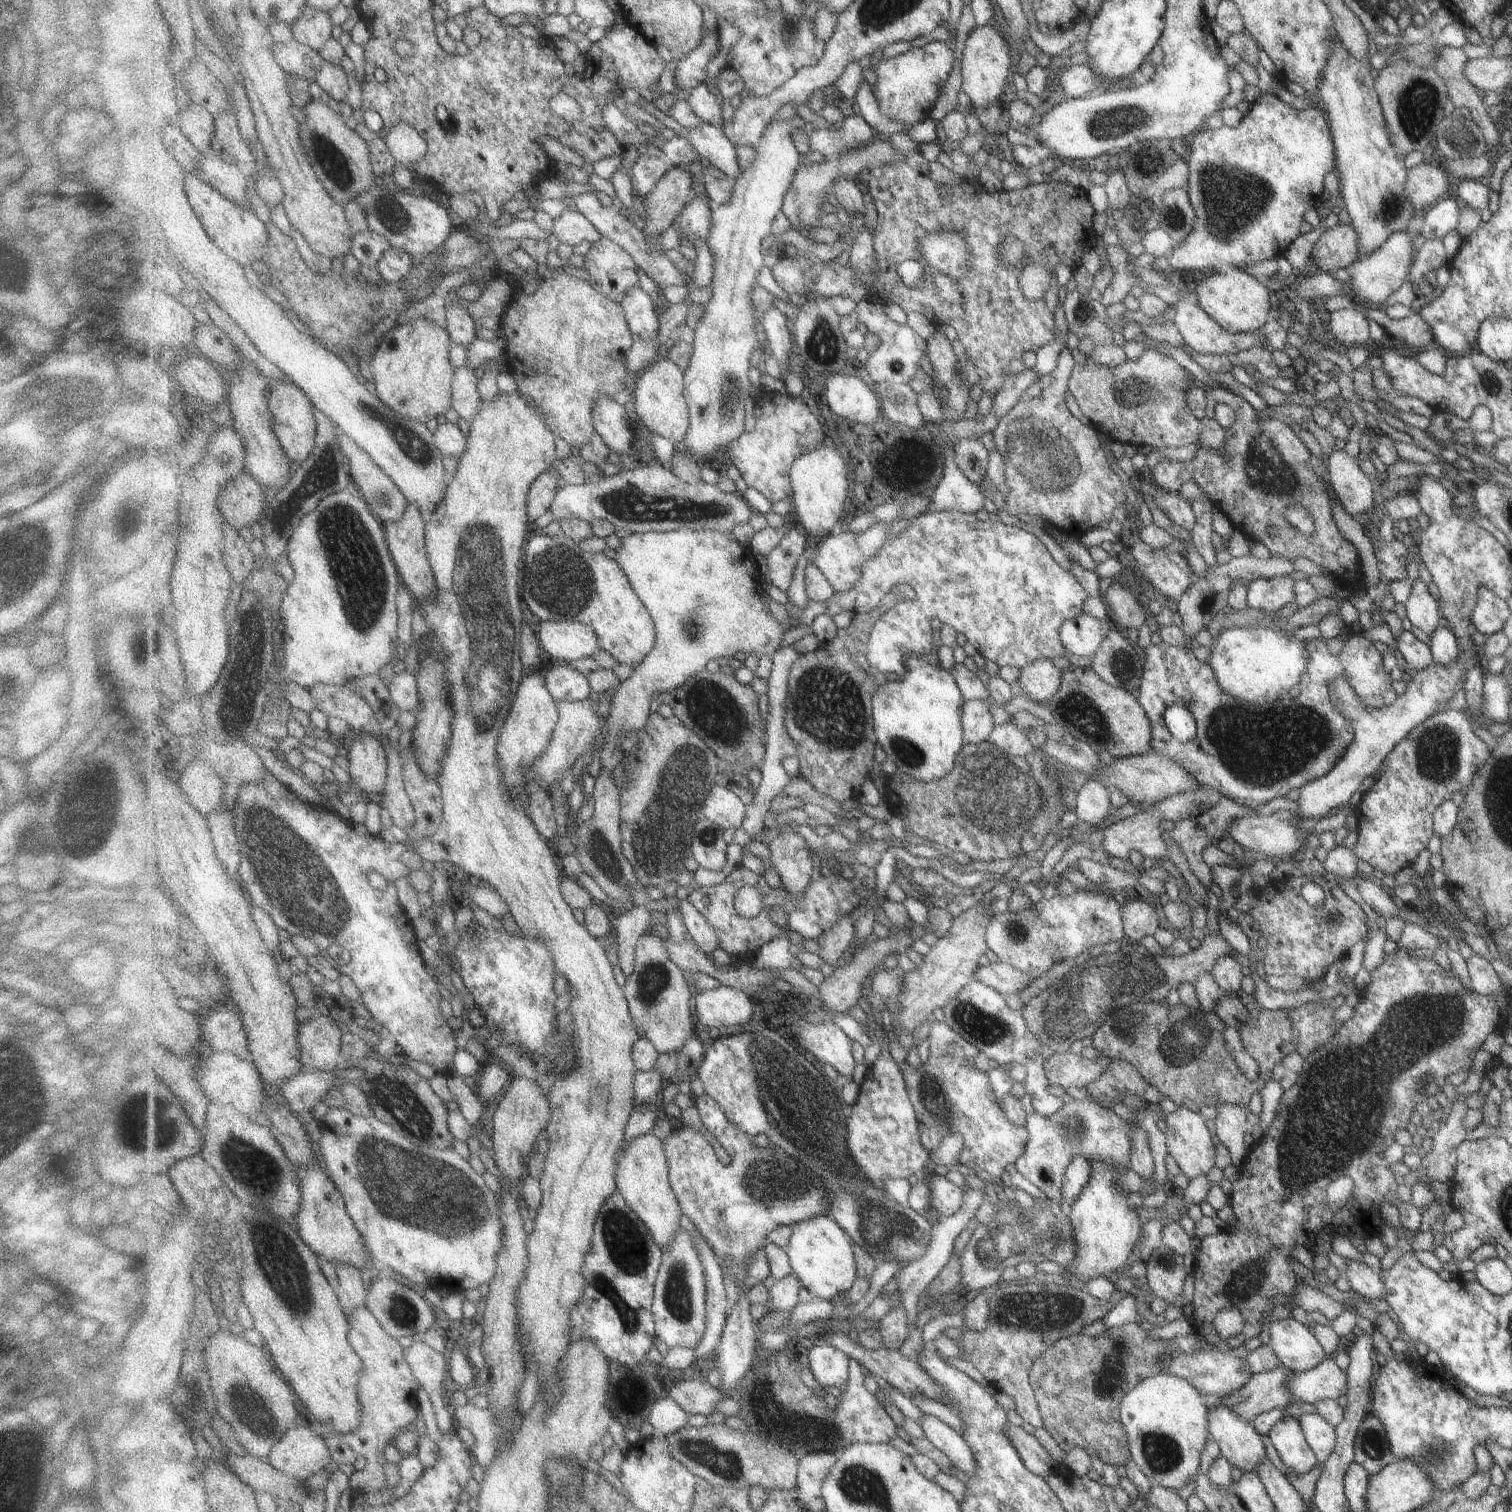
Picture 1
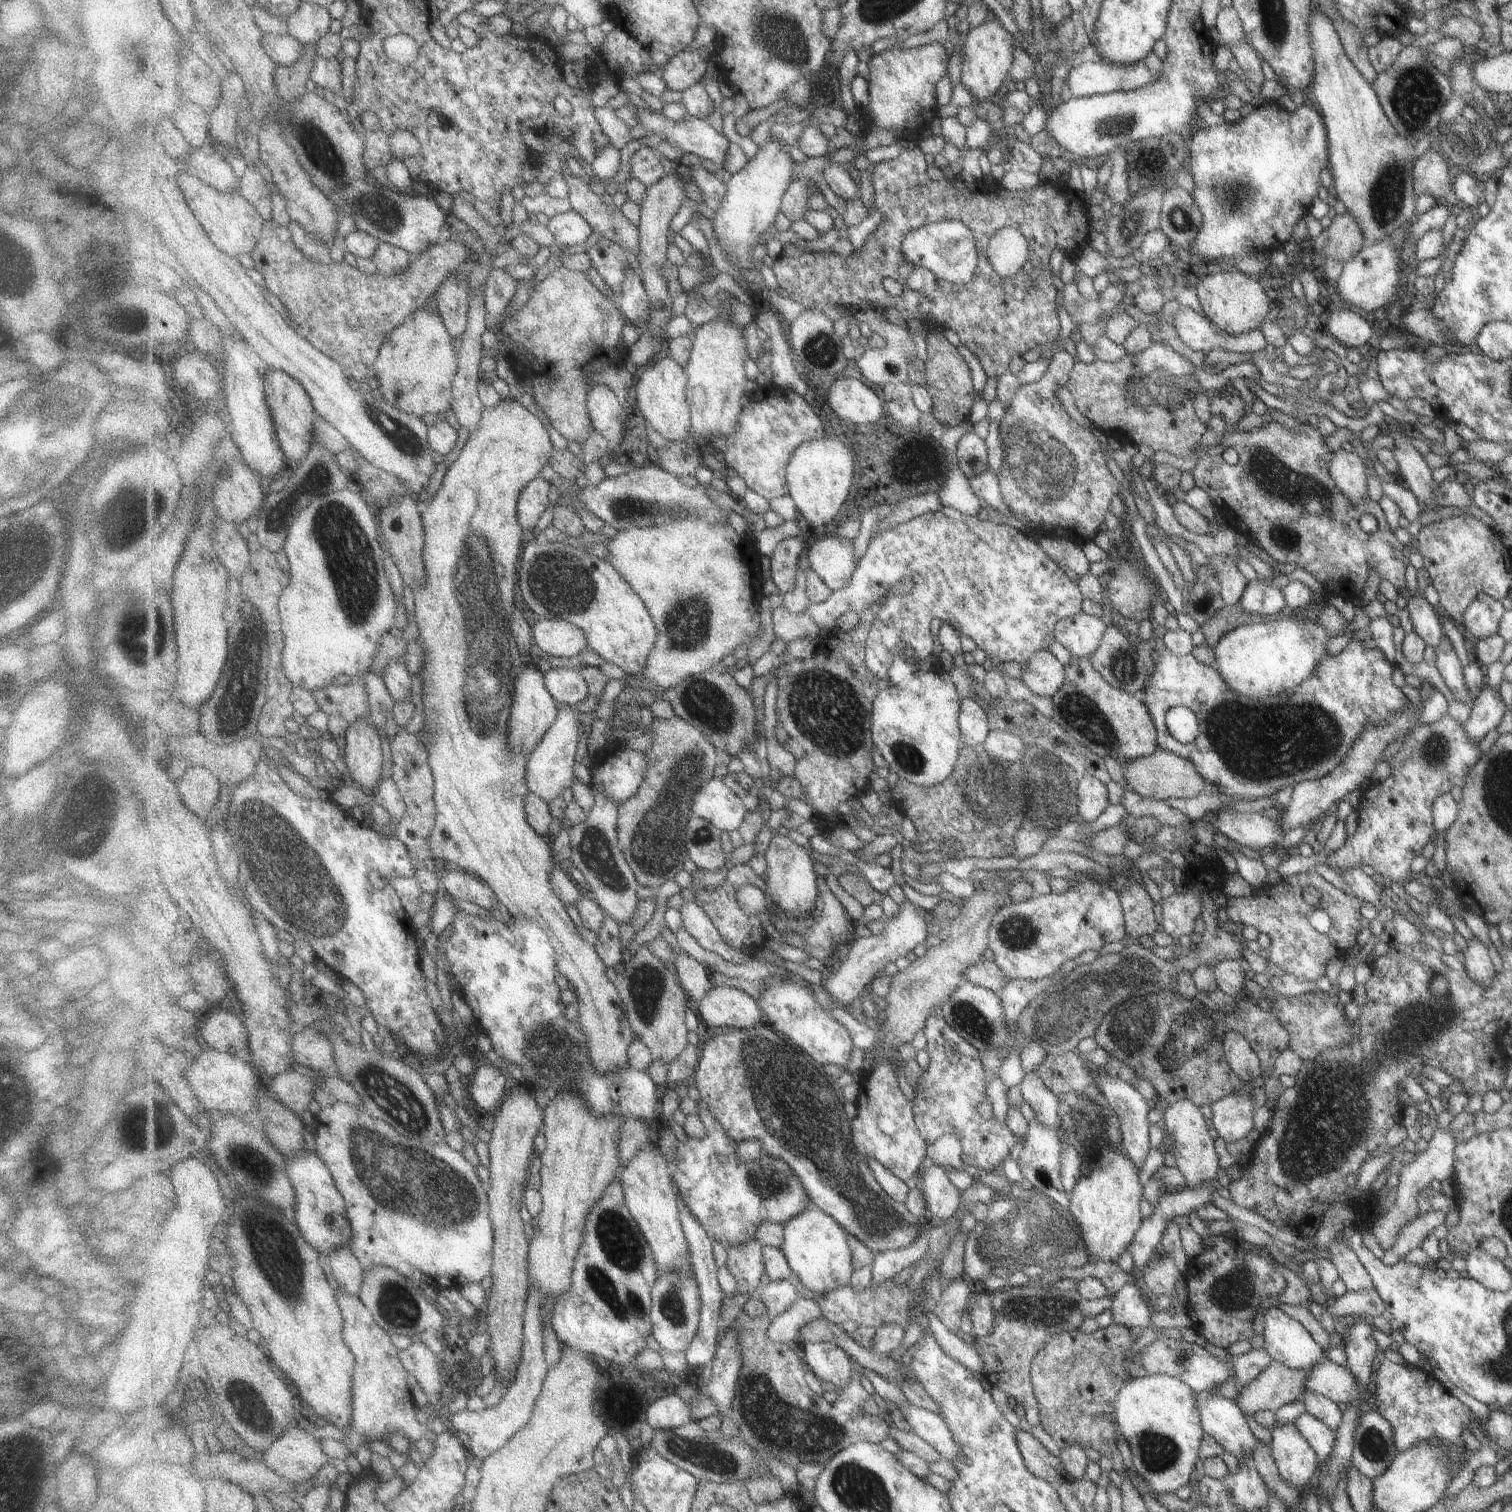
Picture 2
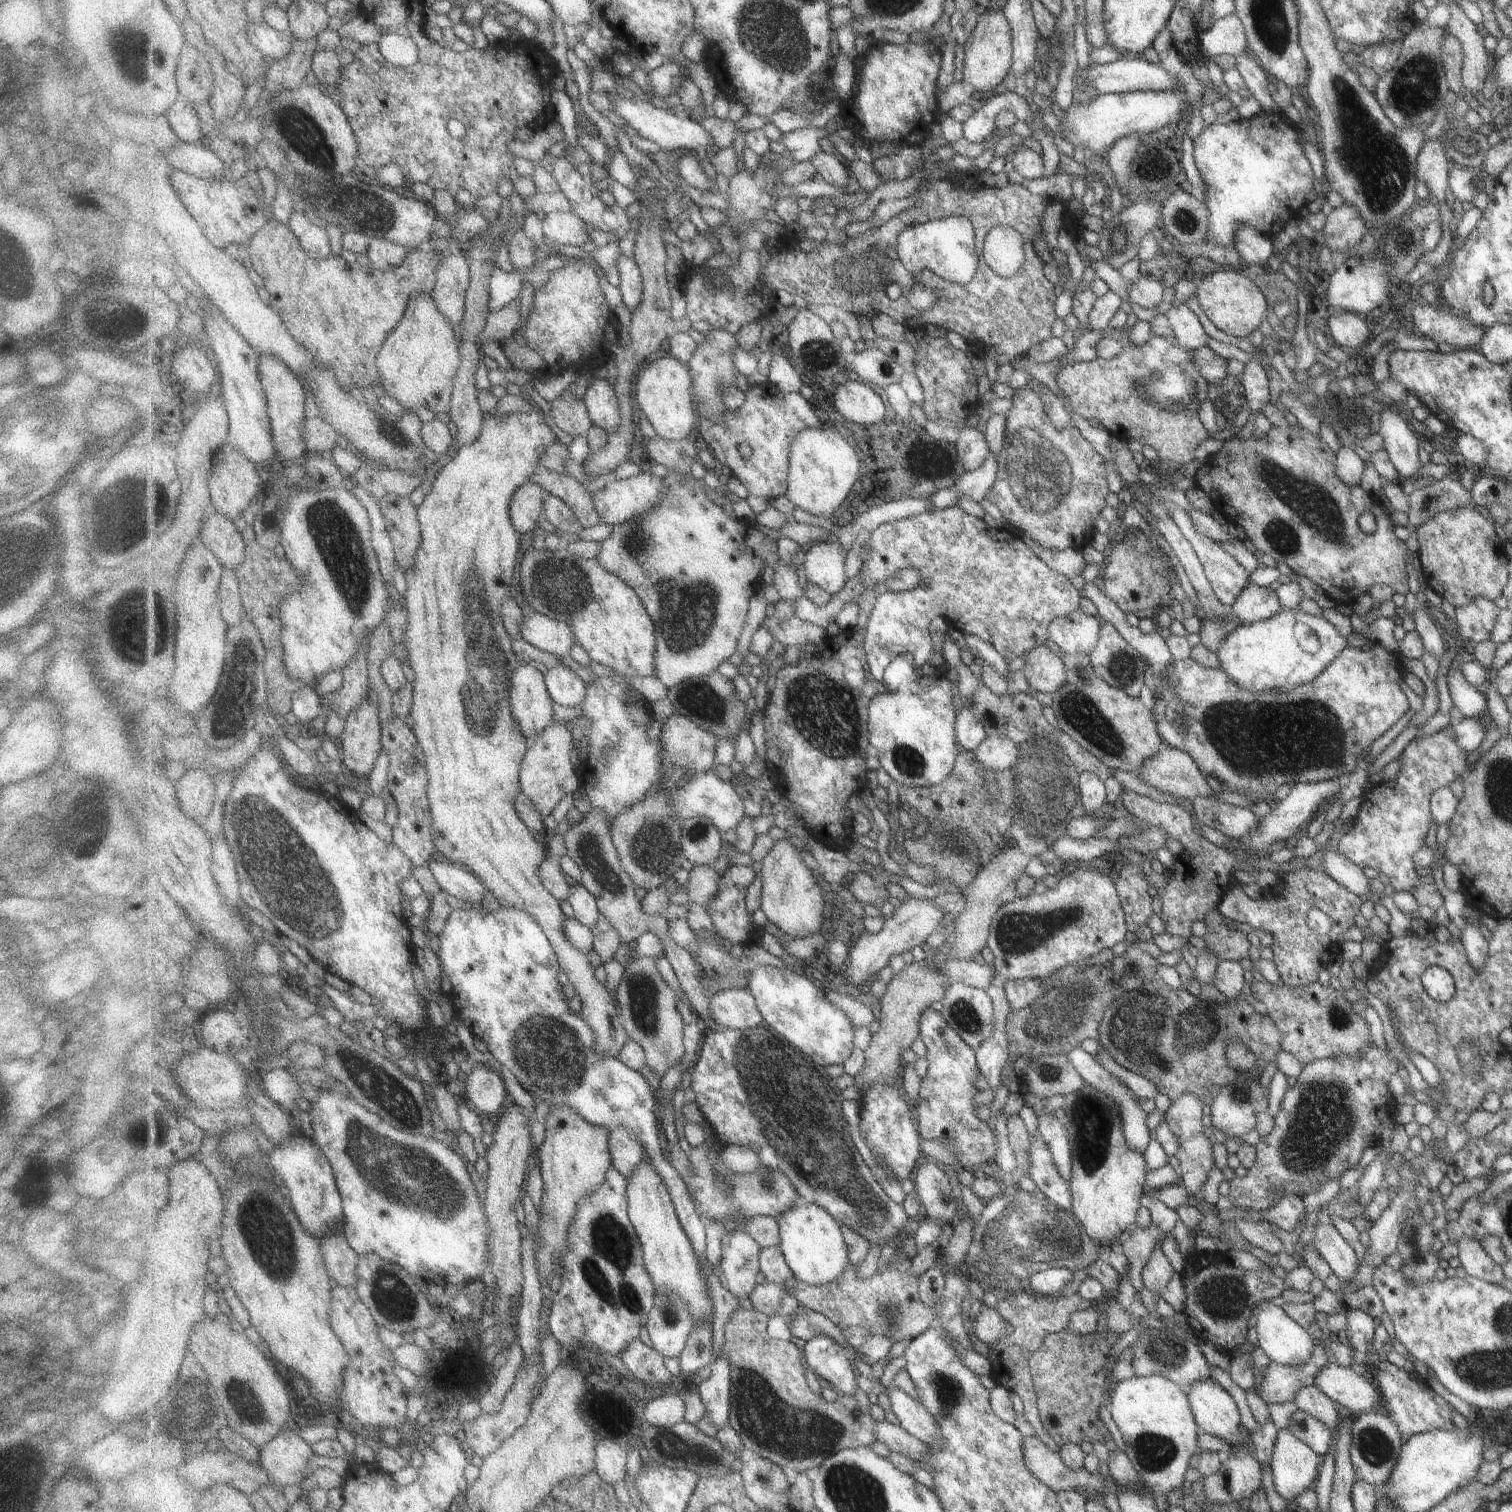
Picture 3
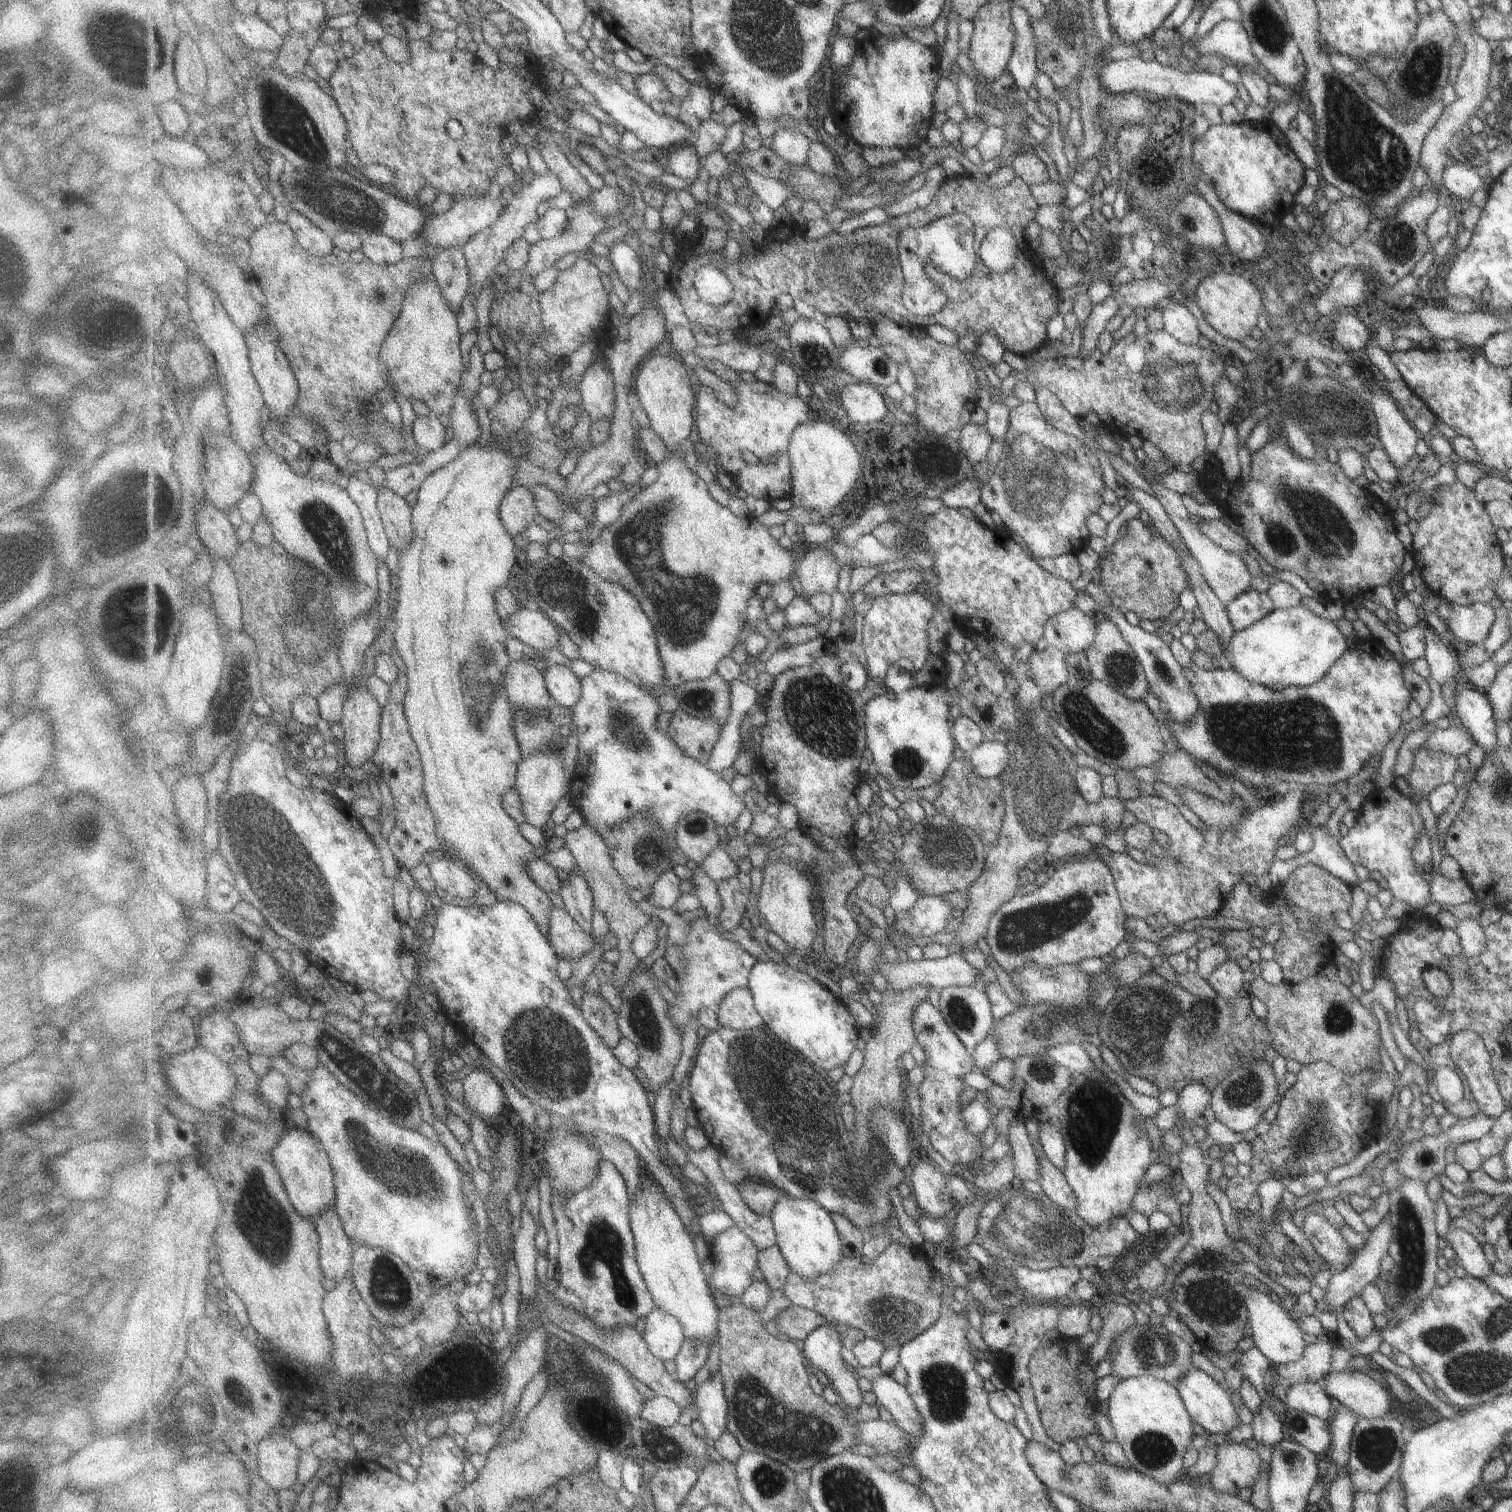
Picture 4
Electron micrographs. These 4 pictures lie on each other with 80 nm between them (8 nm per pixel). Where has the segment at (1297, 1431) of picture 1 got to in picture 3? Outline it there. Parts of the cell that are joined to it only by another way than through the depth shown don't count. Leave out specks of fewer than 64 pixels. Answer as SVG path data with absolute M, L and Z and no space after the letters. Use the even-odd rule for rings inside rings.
M1287 1429L1277 1431L1269 1466L1273 1488L1281 1498L1284 1498L1286 1506L1315 1480L1319 1470L1316 1454L1306 1444L1298 1441Z

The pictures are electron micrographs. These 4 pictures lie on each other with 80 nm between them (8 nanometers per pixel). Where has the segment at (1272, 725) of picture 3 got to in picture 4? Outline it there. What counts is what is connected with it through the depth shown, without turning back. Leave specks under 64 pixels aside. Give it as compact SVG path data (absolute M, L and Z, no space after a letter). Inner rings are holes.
M1368 636L1367 638L1356 639L1353 645L1353 648L1348 648L1344 654L1341 654L1341 656L1333 662L1333 665L1328 669L1328 673L1323 674L1323 677L1319 678L1317 682L1303 687L1283 687L1283 690L1279 690L1279 692L1273 692L1273 690L1265 686L1249 682L1249 680L1245 680L1241 674L1237 674L1235 670L1223 667L1215 670L1203 670L1191 663L1191 666L1183 668L1182 672L1183 678L1185 678L1187 684L1189 684L1189 690L1193 692L1193 696L1195 696L1195 700L1197 700L1197 710L1195 710L1195 714L1193 714L1187 722L1173 722L1169 716L1165 716L1168 720L1166 730L1170 735L1170 740L1177 744L1178 749L1186 752L1188 756L1193 756L1195 760L1200 760L1210 765L1219 773L1230 774L1231 777L1234 777L1244 786L1247 786L1247 788L1255 786L1255 788L1260 789L1265 794L1267 794L1267 791L1271 789L1271 786L1273 786L1275 782L1285 782L1292 787L1315 784L1336 788L1354 779L1371 757L1376 757L1376 768L1372 773L1372 778L1374 778L1377 768L1379 767L1379 762L1381 761L1383 748L1389 740L1393 738L1402 724L1411 698L1410 693L1403 683L1401 667L1392 658L1392 655L1386 650L1382 643Z

